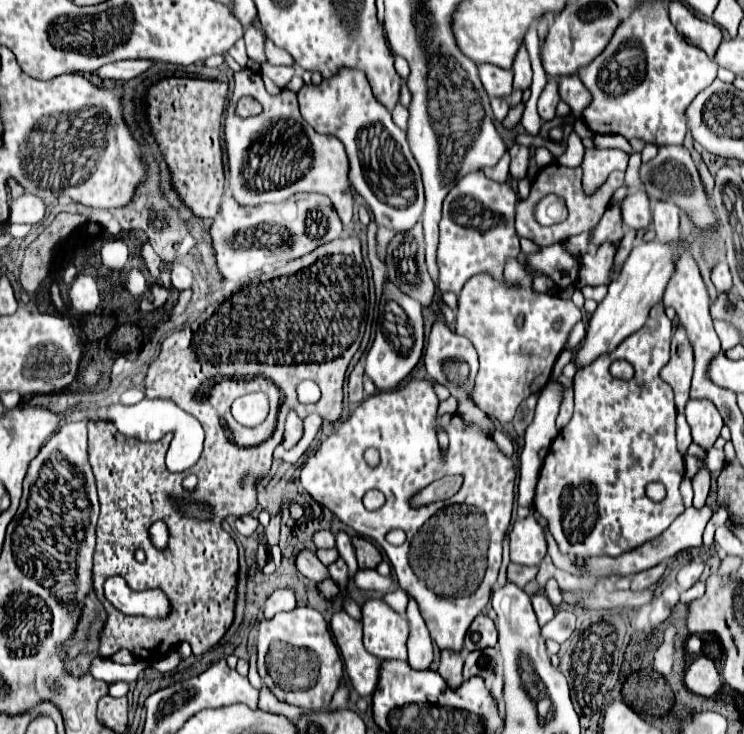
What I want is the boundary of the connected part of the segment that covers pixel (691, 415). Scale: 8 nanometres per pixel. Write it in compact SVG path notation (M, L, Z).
M691 399L685 407L687 423L691 425L693 441L703 447L705 451L713 447L713 443L719 439L719 431L723 427L723 419L715 405L707 399Z

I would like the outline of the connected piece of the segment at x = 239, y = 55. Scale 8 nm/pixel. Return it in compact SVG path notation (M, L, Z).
M239 39L237 43L235 43L235 47L231 49L231 53L229 53L239 65L247 65L247 61L249 61L249 57L247 57L247 51L245 51L245 41L243 39Z

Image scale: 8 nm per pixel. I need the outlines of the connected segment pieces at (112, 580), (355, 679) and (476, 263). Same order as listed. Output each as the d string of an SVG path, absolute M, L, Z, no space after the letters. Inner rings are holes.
M109 577L103 589L105 597L125 615L163 619L171 611L167 595L163 595L163 591L159 589L131 591L131 587L127 587L127 581L123 581L121 577Z
M339 611L331 619L331 633L343 655L345 669L353 689L361 697L373 695L379 679L381 659L375 659L361 641L361 621L355 621L345 611Z
M483 173L465 175L447 193L447 199L443 201L443 219L439 223L437 249L441 293L459 293L467 279L477 273L491 273L497 279L503 275L505 259L519 255L515 233L517 201L519 199L509 185L499 185Z

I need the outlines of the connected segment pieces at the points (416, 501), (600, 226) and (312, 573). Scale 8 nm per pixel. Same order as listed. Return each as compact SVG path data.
M455 475L455 477L443 477L431 485L427 485L425 489L421 489L419 493L415 493L411 497L411 507L413 509L421 509L429 503L435 503L435 501L443 501L443 499L449 499L453 497L463 485L463 477L461 475Z
M617 201L611 207L607 207L601 221L591 229L591 251L595 251L599 243L613 243L613 247L617 247L623 239L623 233L625 233L623 219L619 211L619 201Z
M301 551L297 555L295 565L297 565L297 571L301 575L305 575L305 577L309 577L313 581L323 581L329 575L327 567L323 567L323 563L319 561L319 557L315 553L311 553L311 551Z

